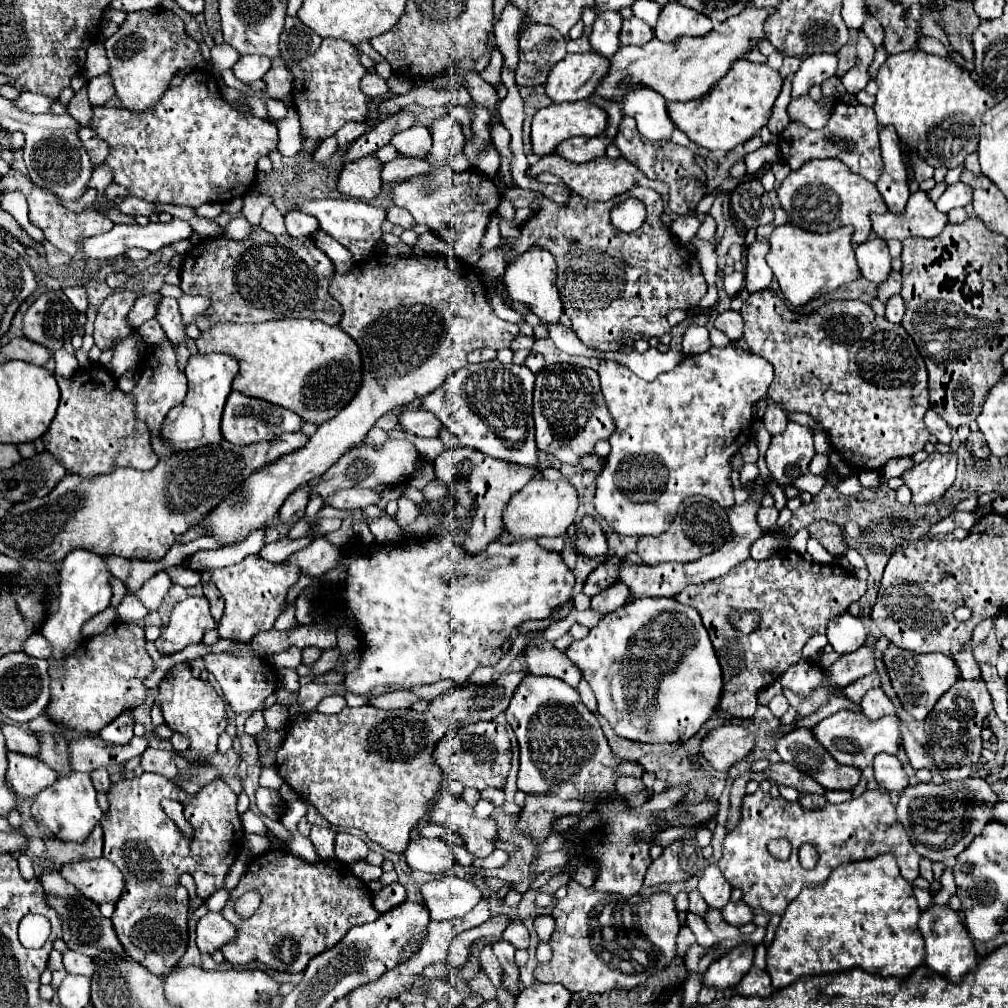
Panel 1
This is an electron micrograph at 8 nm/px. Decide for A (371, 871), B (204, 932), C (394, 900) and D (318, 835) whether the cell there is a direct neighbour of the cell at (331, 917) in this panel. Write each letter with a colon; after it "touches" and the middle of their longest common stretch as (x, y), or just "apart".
A: touches (356, 875)
B: touches (233, 925)
C: touches (373, 905)
D: touches (326, 858)

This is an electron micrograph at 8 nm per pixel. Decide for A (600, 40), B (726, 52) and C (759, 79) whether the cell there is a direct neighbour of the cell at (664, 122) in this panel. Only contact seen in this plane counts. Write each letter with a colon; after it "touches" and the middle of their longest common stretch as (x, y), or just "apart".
A: apart
B: touches (652, 90)
C: touches (669, 116)

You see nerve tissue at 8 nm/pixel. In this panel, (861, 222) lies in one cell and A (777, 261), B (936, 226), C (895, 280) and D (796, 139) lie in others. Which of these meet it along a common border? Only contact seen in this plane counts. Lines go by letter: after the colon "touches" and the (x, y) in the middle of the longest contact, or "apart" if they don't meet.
A: touches (826, 232)
B: touches (870, 219)
C: apart
D: touches (841, 161)

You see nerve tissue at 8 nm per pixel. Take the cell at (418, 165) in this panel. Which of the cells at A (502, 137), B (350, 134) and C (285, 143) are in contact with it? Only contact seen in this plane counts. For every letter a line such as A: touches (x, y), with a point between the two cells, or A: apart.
A: apart
B: apart
C: apart

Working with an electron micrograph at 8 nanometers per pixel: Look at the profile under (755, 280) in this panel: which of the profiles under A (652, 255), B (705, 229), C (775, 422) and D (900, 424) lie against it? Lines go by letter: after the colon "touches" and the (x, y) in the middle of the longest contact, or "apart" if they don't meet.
A: apart
B: apart
C: apart
D: touches (759, 290)

